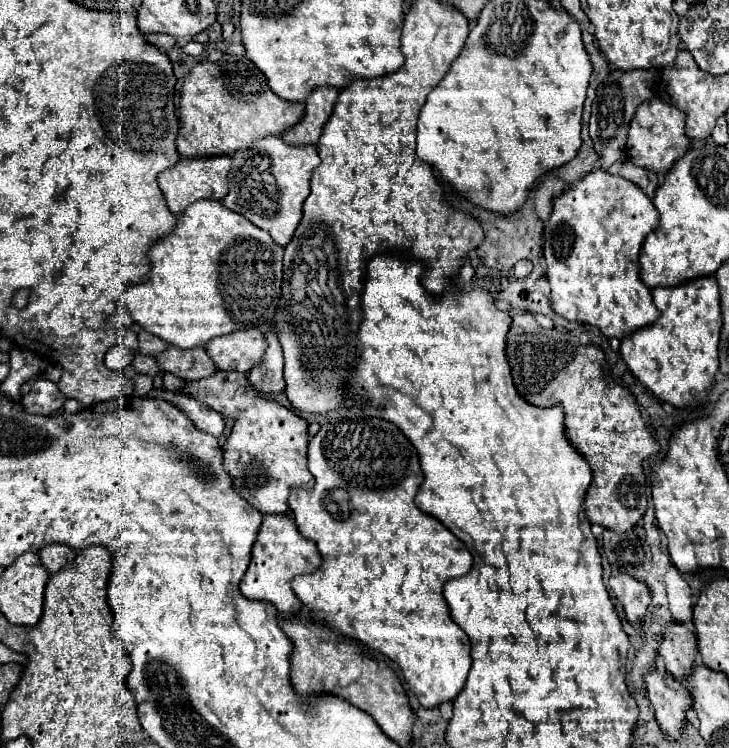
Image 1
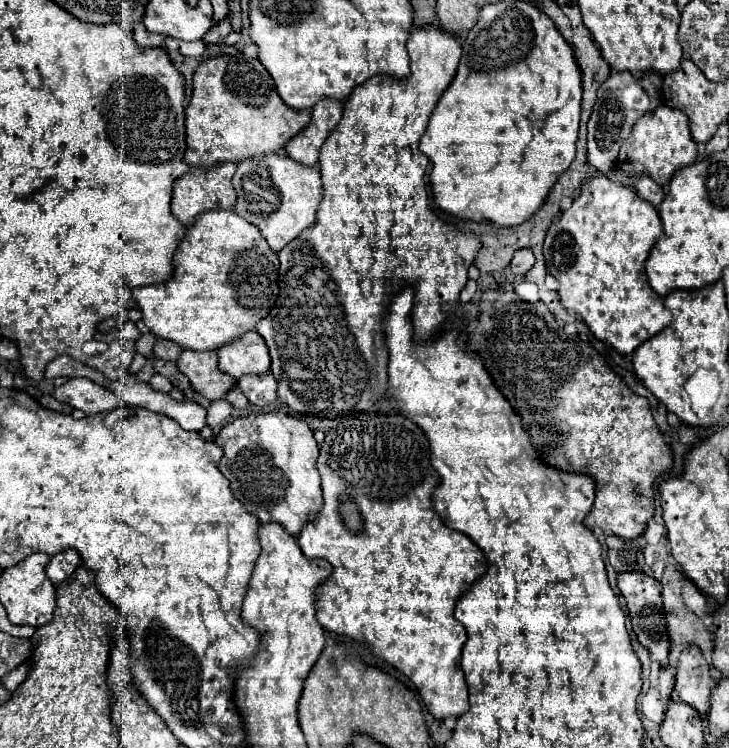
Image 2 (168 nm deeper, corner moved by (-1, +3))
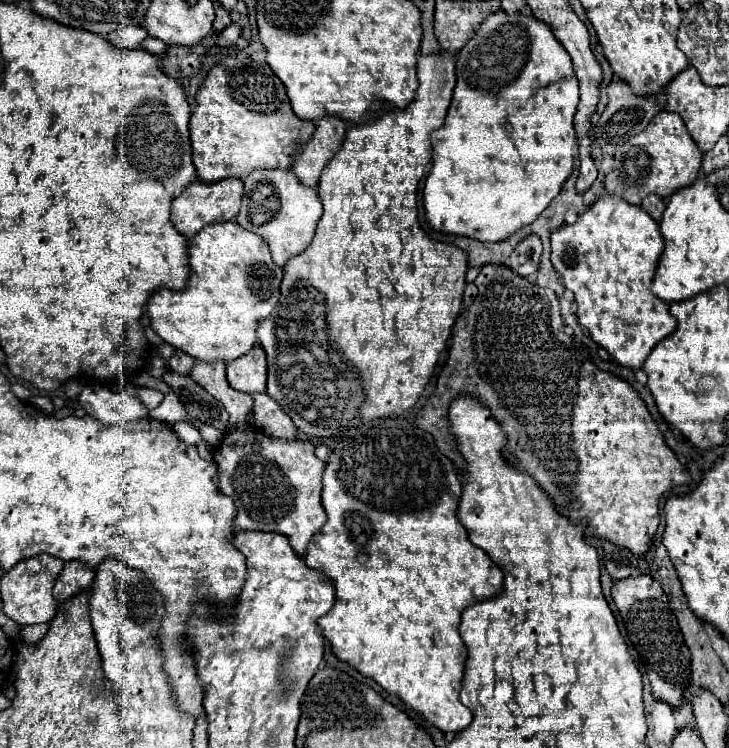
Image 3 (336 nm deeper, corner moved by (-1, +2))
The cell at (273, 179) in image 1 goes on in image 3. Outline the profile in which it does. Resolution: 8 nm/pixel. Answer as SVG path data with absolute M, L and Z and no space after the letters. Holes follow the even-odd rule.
M254 170L244 180L244 198L236 222L242 228L262 236L272 250L274 264L284 268L290 258L310 246L320 216L322 204L316 188L300 184L292 170Z

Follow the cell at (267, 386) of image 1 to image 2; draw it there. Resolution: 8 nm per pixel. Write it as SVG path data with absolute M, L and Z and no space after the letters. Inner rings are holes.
M264 373L264 375L242 375L238 379L238 387L242 389L242 393L246 395L246 399L252 405L266 407L266 405L270 405L276 399L278 381L274 379L272 373Z

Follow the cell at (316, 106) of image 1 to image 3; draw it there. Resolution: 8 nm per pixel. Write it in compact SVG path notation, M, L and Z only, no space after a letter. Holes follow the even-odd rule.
M324 116L318 120L314 136L308 140L304 152L292 164L294 174L304 186L316 186L320 172L340 150L346 136L346 122L336 116Z

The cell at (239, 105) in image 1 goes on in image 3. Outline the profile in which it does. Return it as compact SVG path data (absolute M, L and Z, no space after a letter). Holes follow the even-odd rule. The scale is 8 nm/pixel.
M228 58L216 64L202 88L196 94L196 108L190 118L190 140L192 140L192 160L202 182L218 182L222 178L240 178L244 180L252 170L262 168L280 168L290 170L296 156L304 150L306 142L314 134L314 122L300 120L290 106L286 88L270 70L268 64L242 64L238 58Z

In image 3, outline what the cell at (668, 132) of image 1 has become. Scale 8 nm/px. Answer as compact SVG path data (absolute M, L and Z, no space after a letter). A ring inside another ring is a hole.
M662 112L654 116L654 122L630 142L622 146L622 152L614 152L614 166L604 178L606 192L610 196L620 196L630 204L640 204L646 194L656 194L668 198L674 192L690 186L700 172L702 152L690 138L682 118L672 112Z

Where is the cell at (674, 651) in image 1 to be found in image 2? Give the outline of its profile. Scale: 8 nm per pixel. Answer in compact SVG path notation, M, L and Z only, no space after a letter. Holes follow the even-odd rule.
M686 645L676 667L676 691L684 703L700 711L702 719L706 719L712 685L710 667L702 651L696 645Z

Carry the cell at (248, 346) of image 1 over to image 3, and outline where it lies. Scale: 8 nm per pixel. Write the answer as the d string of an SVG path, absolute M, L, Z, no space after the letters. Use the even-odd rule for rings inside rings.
M260 344L254 346L250 354L244 354L238 360L232 360L226 366L228 382L234 390L256 394L266 390L266 354Z

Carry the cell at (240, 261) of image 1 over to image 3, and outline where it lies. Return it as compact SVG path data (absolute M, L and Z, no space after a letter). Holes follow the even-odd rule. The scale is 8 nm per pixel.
M236 222L210 224L204 230L200 230L200 234L190 242L190 270L192 276L184 290L158 290L148 300L148 314L154 332L164 342L202 362L230 362L248 354L258 342L258 324L272 312L280 298L282 268L278 268L272 262L270 248L264 242L264 238L244 230Z

